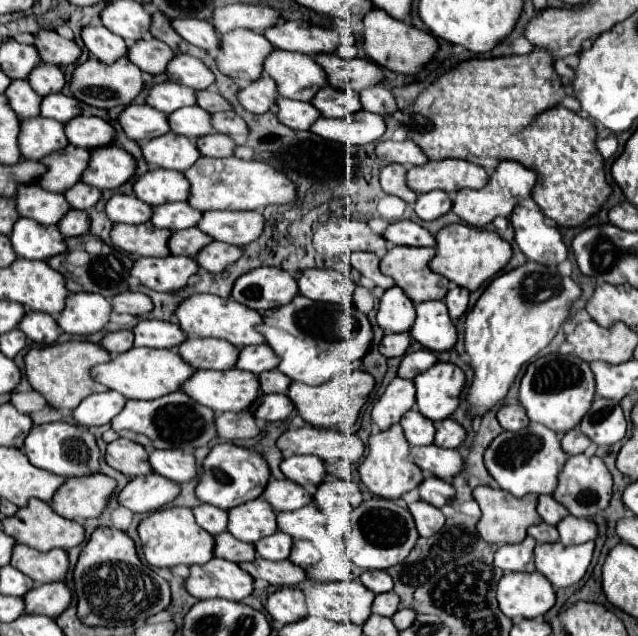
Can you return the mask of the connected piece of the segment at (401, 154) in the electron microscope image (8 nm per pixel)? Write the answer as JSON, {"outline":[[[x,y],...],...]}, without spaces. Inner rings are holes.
{"outline":[[[410,139],[406,141],[380,141],[376,143],[376,157],[386,163],[400,163],[404,167],[424,165],[428,161],[426,155],[422,155],[420,147],[414,145]]]}

